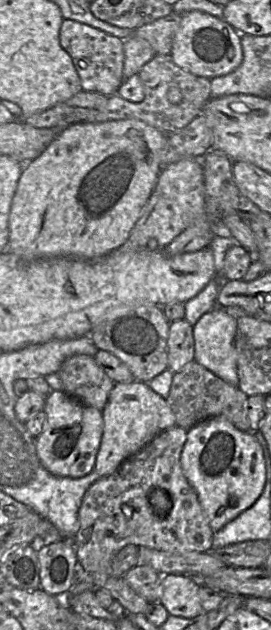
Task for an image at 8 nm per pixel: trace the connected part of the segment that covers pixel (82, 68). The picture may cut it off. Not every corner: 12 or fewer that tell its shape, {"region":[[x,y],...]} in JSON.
{"region":[[64,19],[60,44],[84,91],[124,82],[124,40]]}

